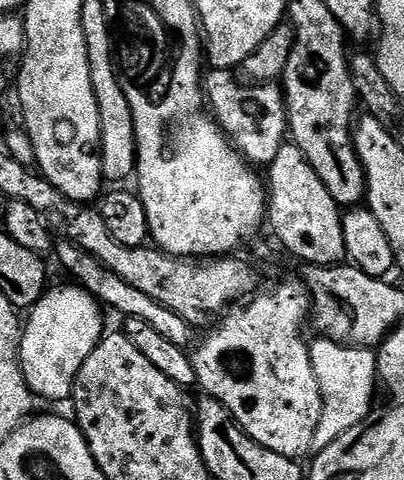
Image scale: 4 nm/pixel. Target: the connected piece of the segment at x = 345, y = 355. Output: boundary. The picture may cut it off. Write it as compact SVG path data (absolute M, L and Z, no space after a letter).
M320 336L315 340L319 341L312 340L310 342L311 362L313 363L313 371L317 375L317 383L319 384L321 399L323 400L321 423L317 423L317 435L313 439L313 450L318 451L325 447L329 447L329 443L333 443L338 437L345 435L345 431L357 427L357 423L361 423L371 414L371 410L376 404L377 357L376 354L367 347L360 347L358 345L338 345L336 341L331 341L325 336Z

